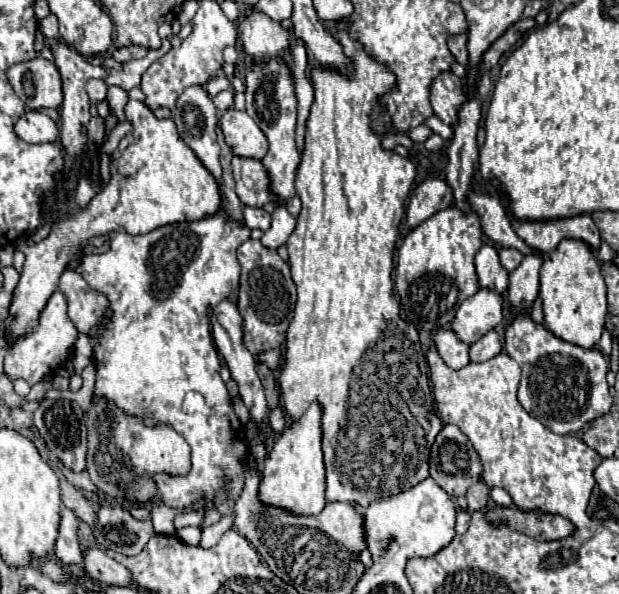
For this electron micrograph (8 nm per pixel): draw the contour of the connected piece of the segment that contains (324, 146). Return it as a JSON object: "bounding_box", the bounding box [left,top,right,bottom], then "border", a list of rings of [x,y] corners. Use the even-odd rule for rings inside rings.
{"bounding_box":[279,21,443,503],"border":[[[337,21],[333,35],[343,45],[347,55],[351,59],[355,59],[355,79],[347,79],[347,77],[343,77],[335,71],[327,71],[327,69],[315,69],[313,71],[315,101],[311,105],[311,115],[307,119],[305,151],[301,155],[301,163],[299,163],[297,179],[295,179],[295,189],[303,201],[303,207],[301,207],[301,213],[297,217],[297,227],[287,241],[289,267],[291,267],[293,281],[297,285],[297,307],[295,307],[295,317],[293,317],[289,331],[287,331],[287,353],[285,353],[285,365],[283,365],[281,377],[279,377],[279,387],[281,387],[283,407],[291,415],[291,419],[297,419],[299,415],[303,415],[303,411],[309,407],[311,401],[319,401],[323,405],[323,453],[325,453],[325,469],[327,469],[327,491],[325,491],[327,501],[371,503],[371,499],[397,495],[399,491],[415,487],[419,481],[429,477],[429,449],[431,449],[437,433],[441,431],[443,423],[435,415],[435,409],[433,409],[433,397],[431,397],[429,379],[427,379],[429,367],[427,367],[427,359],[425,359],[421,345],[419,345],[417,329],[401,319],[399,303],[393,295],[393,279],[391,279],[393,249],[395,249],[395,241],[399,235],[401,219],[405,215],[405,201],[411,193],[417,169],[415,169],[415,163],[411,159],[401,157],[393,151],[381,149],[381,137],[369,129],[371,107],[375,105],[375,99],[383,95],[383,91],[387,91],[395,85],[395,77],[391,75],[391,71],[387,71],[387,67],[375,63],[363,51],[363,47],[343,31],[343,23]]]}

